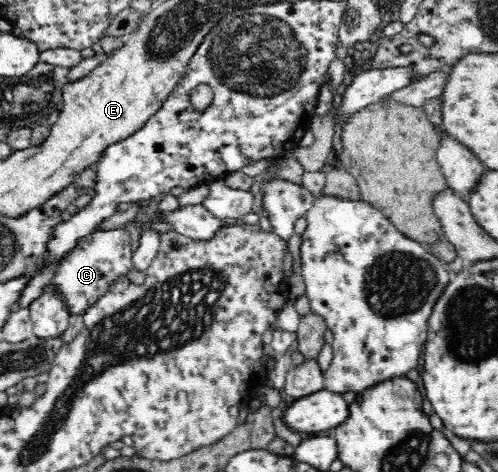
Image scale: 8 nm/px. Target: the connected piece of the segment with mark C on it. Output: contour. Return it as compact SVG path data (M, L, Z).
M116 227L116 230L95 230L91 234L82 236L77 240L72 250L58 262L54 276L49 280L55 294L61 296L65 308L72 316L82 316L88 308L92 308L114 286L118 278L127 275L133 270L130 266L130 250L118 250L128 248L128 230Z

